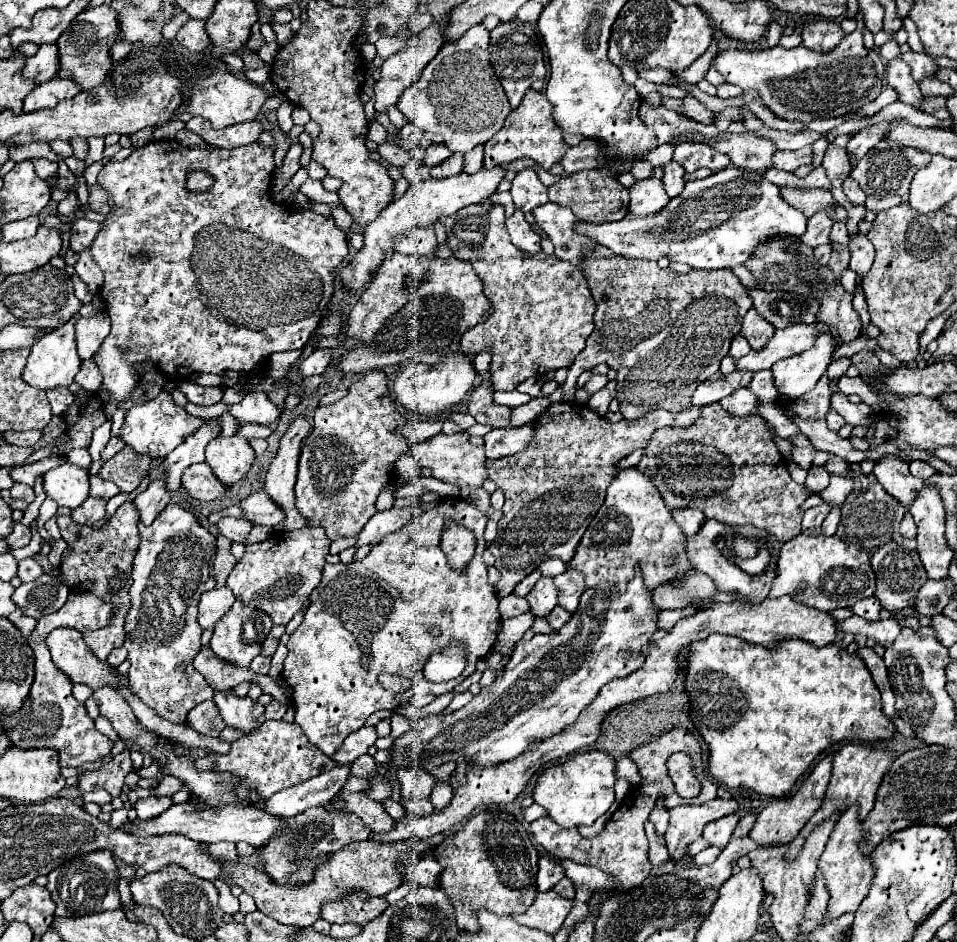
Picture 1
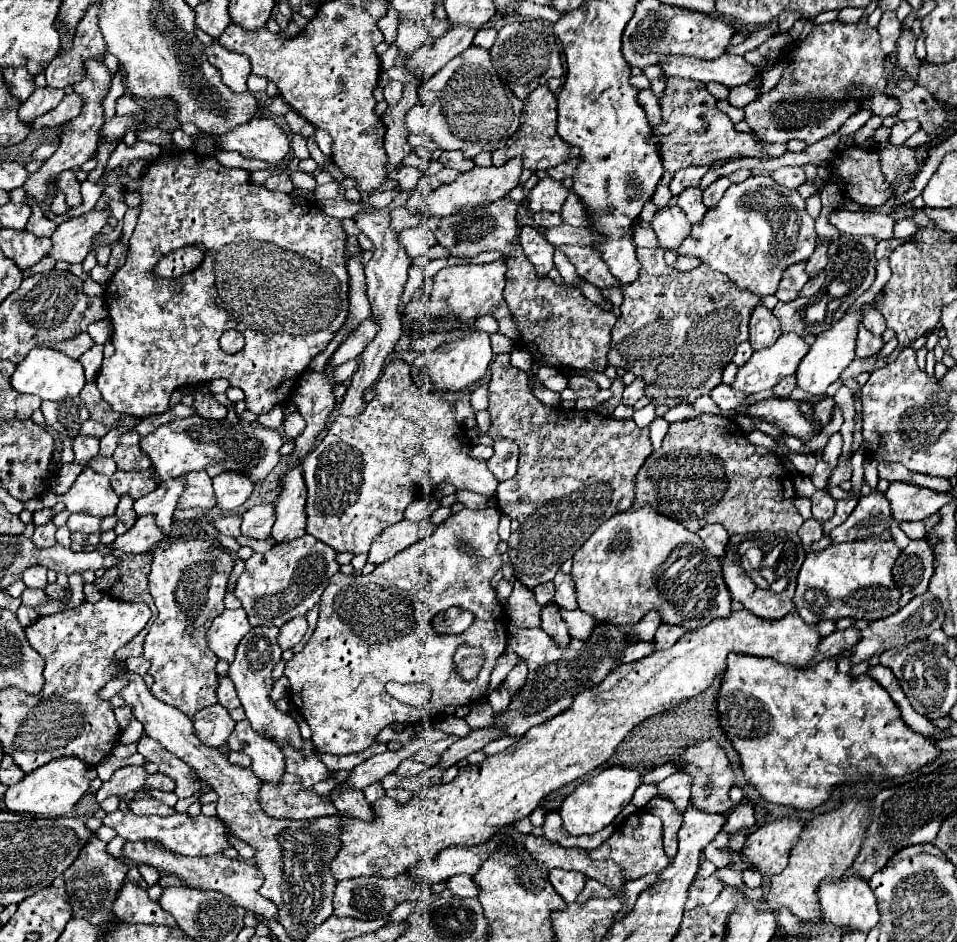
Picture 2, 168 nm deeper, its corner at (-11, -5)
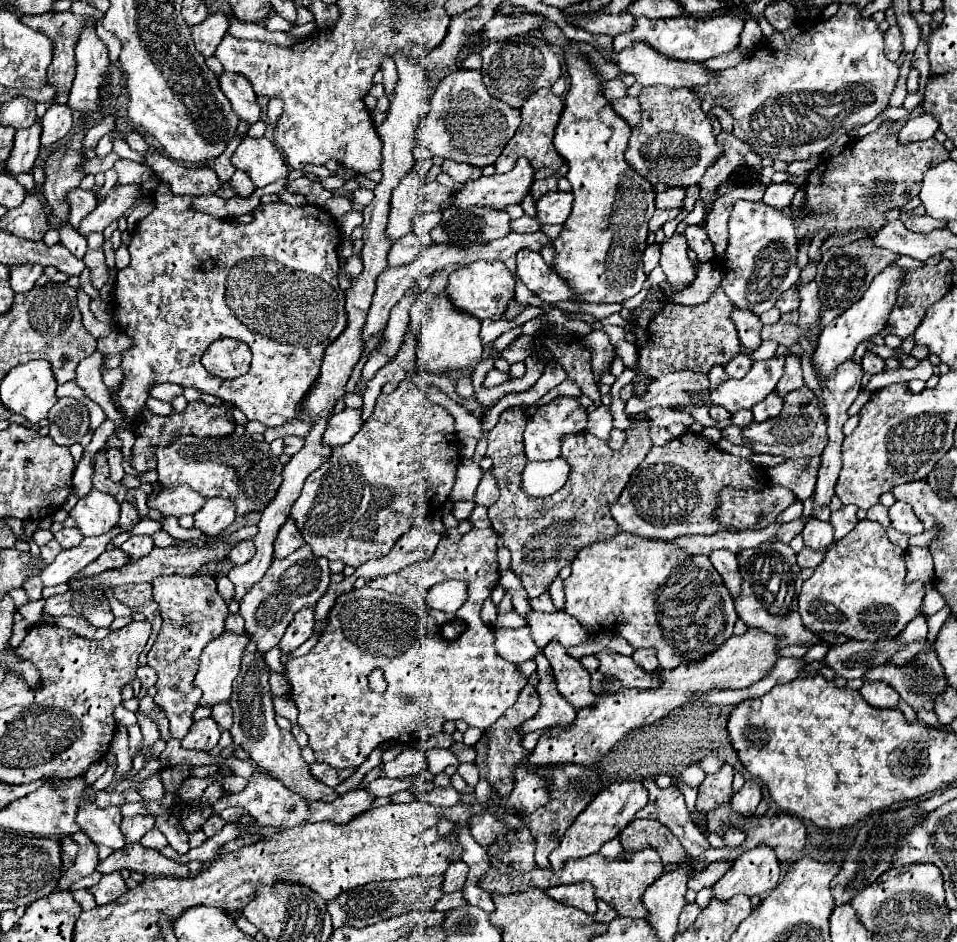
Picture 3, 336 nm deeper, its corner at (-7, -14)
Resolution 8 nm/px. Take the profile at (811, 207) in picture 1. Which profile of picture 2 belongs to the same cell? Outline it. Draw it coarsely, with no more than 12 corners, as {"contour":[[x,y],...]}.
{"contour":[[832,211],[830,223],[846,235],[892,239],[888,213]]}

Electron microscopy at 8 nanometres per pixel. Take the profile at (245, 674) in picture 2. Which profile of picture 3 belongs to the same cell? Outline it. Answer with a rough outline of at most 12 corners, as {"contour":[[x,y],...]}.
{"contour":[[244,654],[234,744],[306,802],[336,800],[274,720],[264,656]]}

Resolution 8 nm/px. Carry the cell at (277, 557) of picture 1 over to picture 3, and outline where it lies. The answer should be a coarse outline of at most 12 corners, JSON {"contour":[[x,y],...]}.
{"contour":[[302,546],[274,560],[240,602],[264,654],[330,584]]}

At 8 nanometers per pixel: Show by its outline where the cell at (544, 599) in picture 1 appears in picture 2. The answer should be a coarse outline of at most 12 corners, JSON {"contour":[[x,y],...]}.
{"contour":[[556,605],[542,607],[542,629],[562,647],[570,645]]}

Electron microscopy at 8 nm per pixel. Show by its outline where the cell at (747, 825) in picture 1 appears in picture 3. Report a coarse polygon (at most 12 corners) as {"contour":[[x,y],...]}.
{"contour":[[726,860],[708,864],[690,876],[690,888],[698,892],[728,872]]}

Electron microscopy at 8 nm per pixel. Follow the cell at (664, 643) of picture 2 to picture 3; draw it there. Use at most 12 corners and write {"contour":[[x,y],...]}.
{"contour":[[654,648],[636,650],[634,662],[646,672],[658,670]]}

